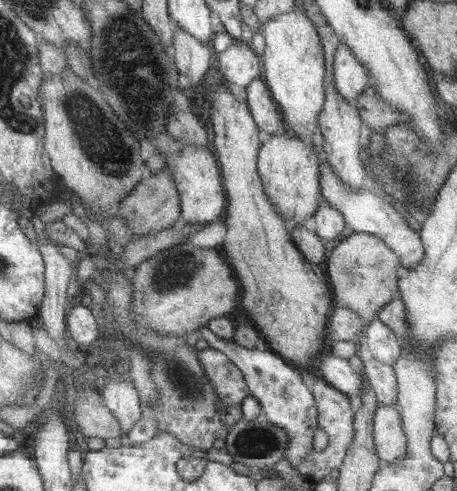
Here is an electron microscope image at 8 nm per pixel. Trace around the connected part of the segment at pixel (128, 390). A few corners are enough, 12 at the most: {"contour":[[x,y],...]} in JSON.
{"contour":[[131,378],[107,382],[101,394],[123,424],[121,442],[143,418],[141,394]]}

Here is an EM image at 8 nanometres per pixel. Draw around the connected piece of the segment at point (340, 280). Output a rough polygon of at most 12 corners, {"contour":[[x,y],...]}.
{"contour":[[353,234],[325,270],[339,304],[369,326],[393,302],[401,256]]}

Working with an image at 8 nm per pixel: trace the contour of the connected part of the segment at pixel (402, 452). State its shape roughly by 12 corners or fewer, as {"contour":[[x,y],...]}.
{"contour":[[397,406],[375,414],[377,454],[389,466],[409,456]]}

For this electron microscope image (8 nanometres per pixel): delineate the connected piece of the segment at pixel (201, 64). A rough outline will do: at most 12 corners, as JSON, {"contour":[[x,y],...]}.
{"contour":[[177,24],[171,46],[177,70],[193,88],[211,68],[209,44]]}

